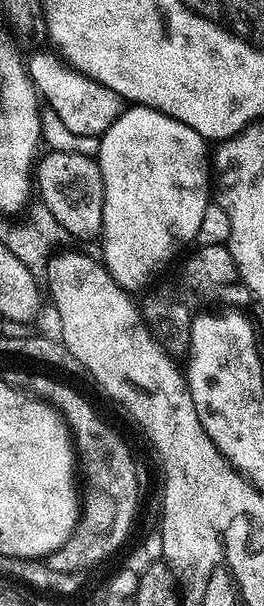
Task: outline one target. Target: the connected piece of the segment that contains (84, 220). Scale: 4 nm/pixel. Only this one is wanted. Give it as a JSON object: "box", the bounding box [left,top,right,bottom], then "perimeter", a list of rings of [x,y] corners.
{"box":[36,150,104,240],"perimeter":[[[50,150],[46,152],[36,164],[36,192],[38,190],[40,203],[45,206],[56,218],[63,231],[69,236],[75,236],[78,240],[90,240],[102,231],[102,207],[104,206],[104,182],[100,174],[100,166],[93,156],[85,156],[78,153],[66,153]]]}

